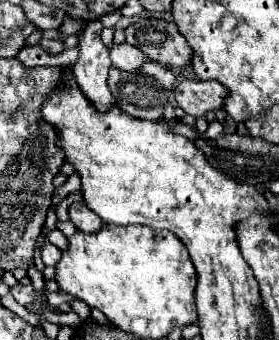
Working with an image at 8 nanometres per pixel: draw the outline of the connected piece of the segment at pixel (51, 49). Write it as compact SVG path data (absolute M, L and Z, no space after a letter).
M42 38L40 46L42 46L48 54L52 54L52 56L64 52L64 42L62 42L62 40L48 40L48 38Z

